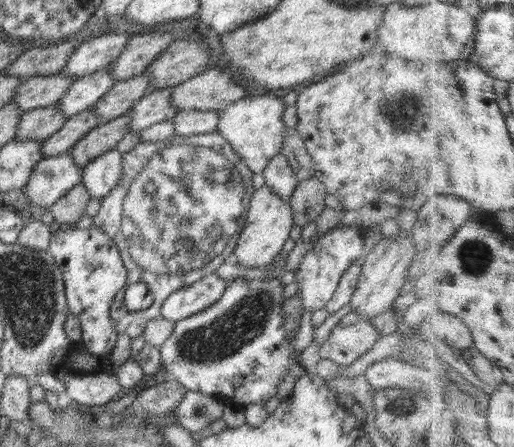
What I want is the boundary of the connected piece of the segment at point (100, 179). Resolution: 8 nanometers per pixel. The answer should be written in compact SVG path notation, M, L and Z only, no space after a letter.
M116 147L91 160L82 169L81 183L92 198L102 199L114 190L122 179L122 154Z

